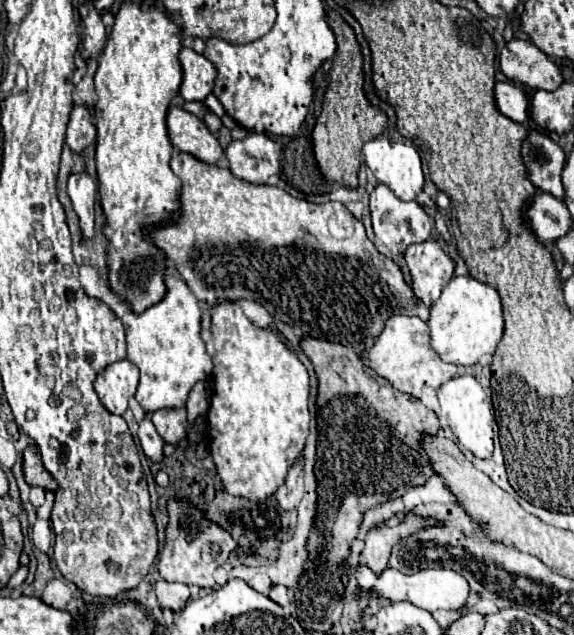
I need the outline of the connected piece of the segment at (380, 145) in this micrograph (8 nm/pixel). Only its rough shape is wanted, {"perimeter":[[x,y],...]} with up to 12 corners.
{"perimeter":[[376,137],[362,147],[374,177],[402,201],[424,185],[414,145]]}

